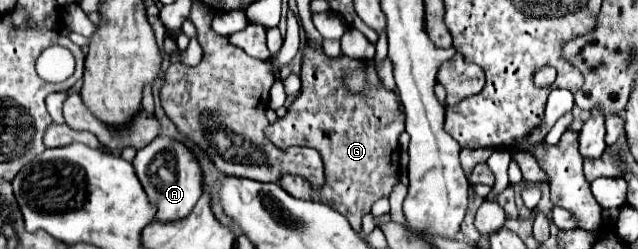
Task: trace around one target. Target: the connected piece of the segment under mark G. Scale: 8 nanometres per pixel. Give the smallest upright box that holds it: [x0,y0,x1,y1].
[267,45,405,233]

